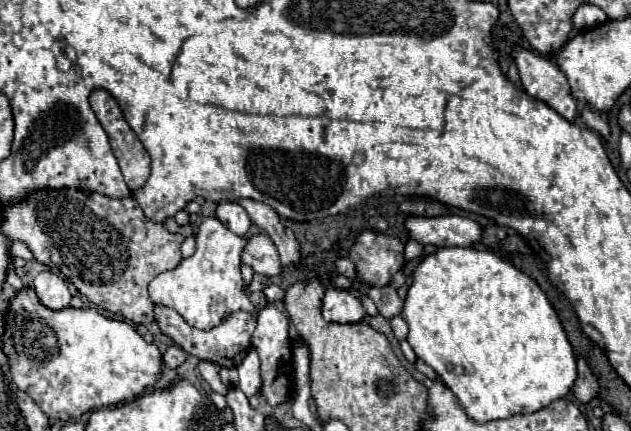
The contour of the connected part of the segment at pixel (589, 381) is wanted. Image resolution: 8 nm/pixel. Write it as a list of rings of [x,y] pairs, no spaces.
[[[583,359],[577,361],[577,367],[579,367],[579,377],[575,381],[575,387],[573,387],[573,395],[583,401],[583,403],[589,403],[597,391],[599,391],[599,383],[595,379],[595,375],[591,373],[591,369],[587,367],[587,363]]]

